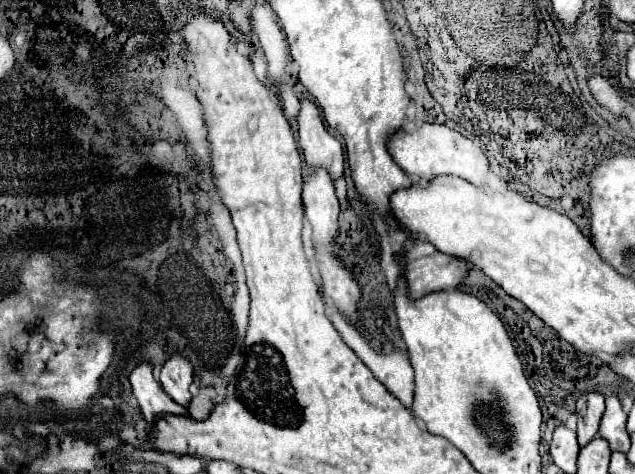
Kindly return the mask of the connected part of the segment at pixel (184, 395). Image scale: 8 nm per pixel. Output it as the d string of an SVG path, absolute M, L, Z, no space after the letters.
M173 353L163 365L159 381L165 389L165 393L169 397L173 397L173 401L177 401L183 407L189 405L189 401L191 401L189 385L193 381L193 367L187 361L187 357L183 357L181 353Z

